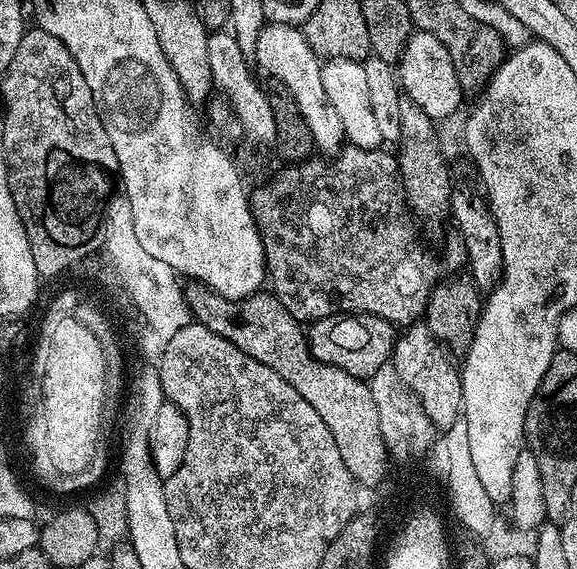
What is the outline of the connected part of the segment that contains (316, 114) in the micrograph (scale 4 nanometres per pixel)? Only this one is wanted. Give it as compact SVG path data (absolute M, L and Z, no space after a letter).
M266 23L255 42L253 53L256 67L261 67L266 72L266 77L283 82L283 86L291 90L291 98L295 98L299 114L307 118L314 149L321 154L340 152L346 143L343 121L339 119L335 106L331 106L331 98L327 98L327 89L323 86L322 57L307 42L304 31L292 24Z

